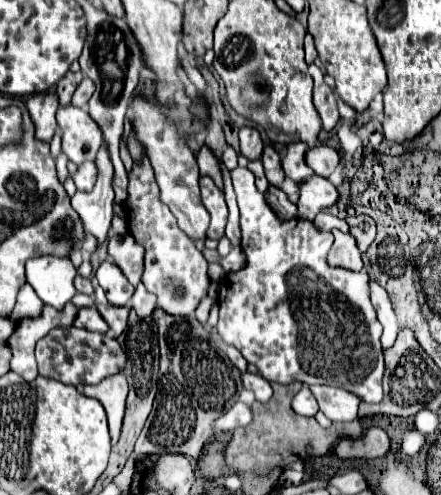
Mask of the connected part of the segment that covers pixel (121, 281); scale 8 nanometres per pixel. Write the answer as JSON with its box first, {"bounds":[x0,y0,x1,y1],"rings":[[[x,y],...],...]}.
{"bounds":[94,260,134,306],"rings":[[[110,260],[102,262],[94,276],[96,276],[98,284],[104,288],[110,304],[114,304],[114,306],[128,304],[130,296],[134,294],[134,286],[126,280],[126,276],[122,276],[122,272],[118,272],[118,268],[114,268],[114,264],[110,264]]]}

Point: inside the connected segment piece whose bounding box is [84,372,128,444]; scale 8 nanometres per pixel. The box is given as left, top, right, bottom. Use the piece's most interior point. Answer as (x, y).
(112, 391)

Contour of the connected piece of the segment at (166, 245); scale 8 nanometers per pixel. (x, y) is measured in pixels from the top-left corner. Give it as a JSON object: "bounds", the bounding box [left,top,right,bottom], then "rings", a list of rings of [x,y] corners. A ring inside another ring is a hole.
{"bounds":[124,150,208,316],"rings":[[[144,150],[142,158],[134,160],[134,166],[128,172],[128,180],[128,198],[124,204],[126,224],[134,240],[146,250],[142,284],[150,294],[156,296],[156,304],[164,312],[170,312],[172,316],[190,316],[194,314],[200,300],[208,294],[208,262],[204,254],[194,246],[194,242],[176,226],[174,214],[160,200],[154,170]]]}

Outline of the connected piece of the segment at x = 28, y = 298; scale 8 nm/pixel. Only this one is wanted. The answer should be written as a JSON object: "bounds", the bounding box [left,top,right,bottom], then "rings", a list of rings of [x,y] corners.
{"bounds":[10,282,44,322],"rings":[[[26,282],[22,286],[22,290],[18,292],[10,318],[14,322],[18,322],[22,316],[38,316],[38,312],[42,310],[43,306],[44,303],[37,296],[32,286]]]}

